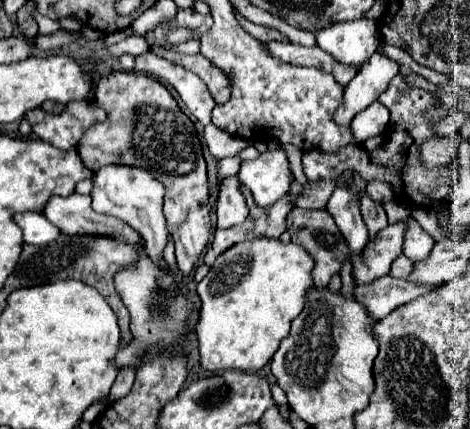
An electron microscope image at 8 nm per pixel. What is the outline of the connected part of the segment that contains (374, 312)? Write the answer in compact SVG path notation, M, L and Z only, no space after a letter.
M382 276L372 284L356 286L356 300L368 310L368 316L374 320L386 318L394 308L410 302L432 288L420 288L418 284L408 284L408 280Z

